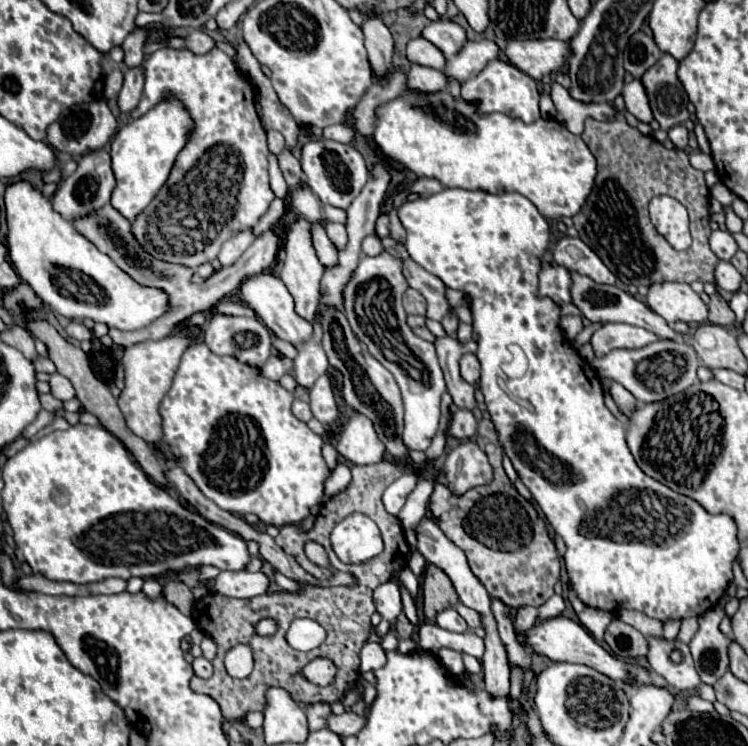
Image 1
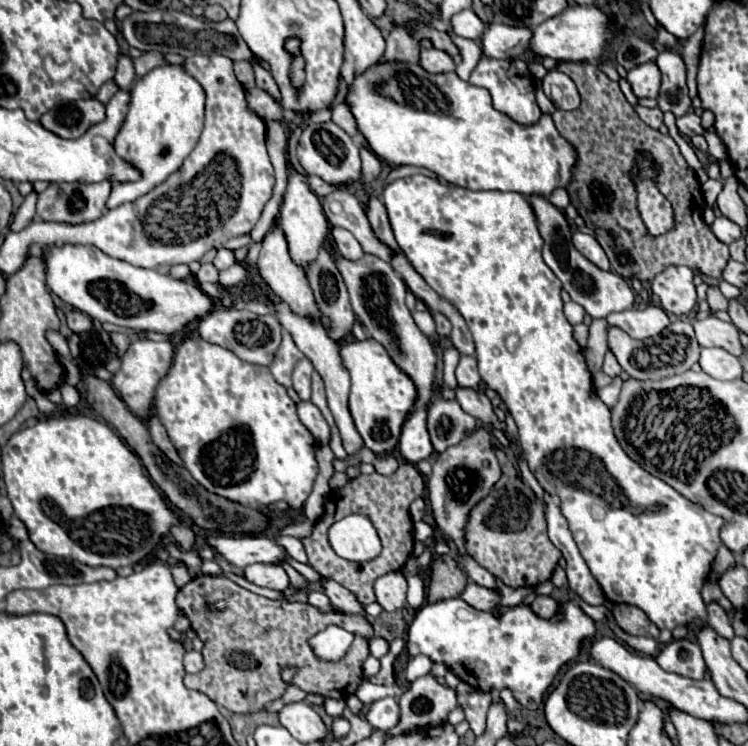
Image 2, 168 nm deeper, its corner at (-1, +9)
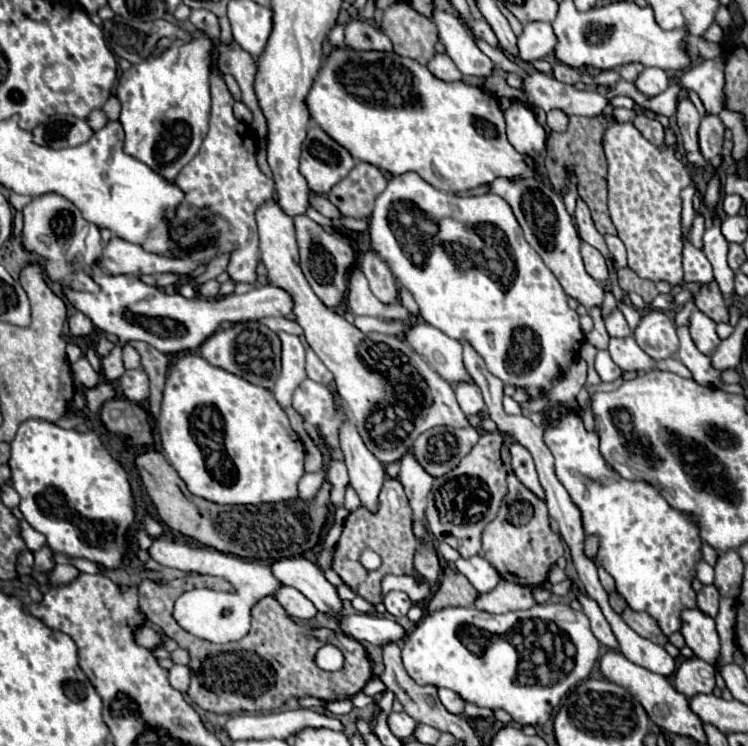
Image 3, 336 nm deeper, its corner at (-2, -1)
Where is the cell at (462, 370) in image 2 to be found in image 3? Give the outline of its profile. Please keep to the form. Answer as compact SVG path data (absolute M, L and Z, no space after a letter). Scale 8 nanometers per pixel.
M459 382L459 384L455 386L455 394L457 394L457 402L459 402L461 410L463 410L467 416L471 416L471 414L481 414L481 412L483 412L485 402L483 402L483 396L481 396L479 386Z

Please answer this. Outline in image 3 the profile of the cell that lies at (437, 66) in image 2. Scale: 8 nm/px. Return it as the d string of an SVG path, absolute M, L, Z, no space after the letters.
M435 54L427 68L439 78L439 80L445 80L445 82L453 82L453 80L461 80L463 74L457 70L457 66L453 64L453 60L447 56L447 54Z

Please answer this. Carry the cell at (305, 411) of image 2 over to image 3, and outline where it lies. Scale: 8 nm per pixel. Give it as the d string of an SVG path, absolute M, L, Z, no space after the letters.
M331 460L327 464L327 480L331 484L331 496L329 496L329 502L333 506L343 506L343 498L345 498L345 490L349 486L349 476L347 476L347 468L343 462L337 462L337 460Z

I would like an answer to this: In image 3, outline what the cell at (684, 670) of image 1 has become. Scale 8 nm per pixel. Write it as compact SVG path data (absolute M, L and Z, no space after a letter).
M701 658L683 660L673 674L673 686L687 698L693 694L711 694L715 688L715 668Z

